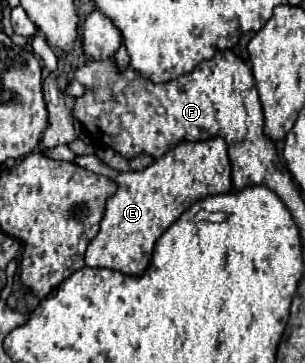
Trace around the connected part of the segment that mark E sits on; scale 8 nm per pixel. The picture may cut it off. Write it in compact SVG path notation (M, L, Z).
M212 137L206 141L182 141L142 171L114 171L96 155L76 157L76 163L92 173L116 181L118 189L108 199L98 235L86 249L88 267L106 267L124 275L140 275L150 263L158 237L198 199L232 191L230 161L226 141Z

